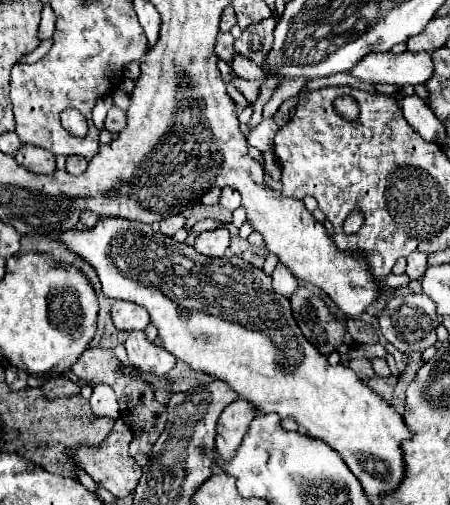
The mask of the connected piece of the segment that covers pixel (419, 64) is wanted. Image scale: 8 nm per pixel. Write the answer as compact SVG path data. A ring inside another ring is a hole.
M368 54L368 58L362 58L350 74L358 80L366 80L370 84L424 84L432 76L432 58L422 54Z

